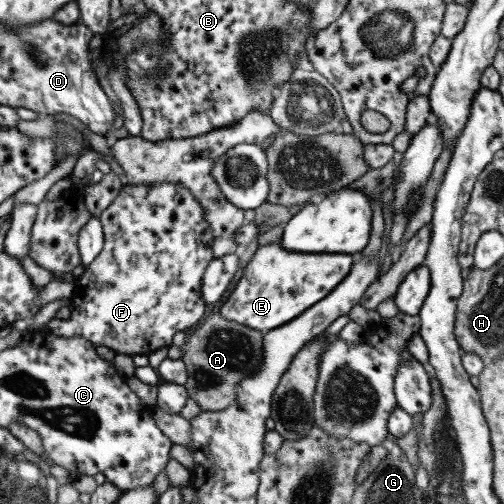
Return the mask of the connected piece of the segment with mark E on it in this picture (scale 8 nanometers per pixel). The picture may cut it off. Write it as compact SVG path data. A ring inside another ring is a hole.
M279 243L258 246L245 272L238 277L224 298L220 314L230 322L268 332L290 323L316 302L327 298L348 276L356 256L349 254L310 254L286 250Z

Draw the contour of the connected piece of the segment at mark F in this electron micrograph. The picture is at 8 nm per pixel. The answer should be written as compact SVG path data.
M161 182L148 185L130 186L124 184L118 196L112 204L99 216L103 226L103 249L96 256L94 262L85 268L85 271L76 279L76 286L72 294L72 302L69 306L69 319L52 319L47 323L47 332L63 338L73 338L81 336L86 338L96 348L104 346L110 348L116 354L127 354L149 356L153 351L160 350L162 347L172 347L173 336L176 332L183 332L195 324L202 322L202 316L206 314L207 303L202 297L200 284L202 284L202 274L206 272L206 266L214 260L212 253L212 242L214 242L214 231L210 223L204 219L204 209L196 197L192 196L190 189L182 186L182 183Z

